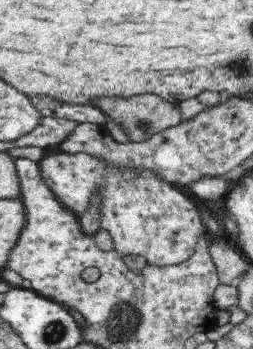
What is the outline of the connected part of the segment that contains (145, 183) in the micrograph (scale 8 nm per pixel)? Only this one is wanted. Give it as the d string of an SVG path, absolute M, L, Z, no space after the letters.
M60 151L40 159L40 172L42 180L51 188L54 201L75 214L78 218L90 210L92 198L97 200L97 215L99 216L100 229L109 232L112 237L113 250L122 258L136 260L136 256L144 258L147 266L176 266L186 262L194 256L198 242L202 236L210 236L206 229L200 206L190 194L168 179L164 179L160 172L148 167L124 167L124 165L110 165L106 159L94 153L78 151L68 153Z

